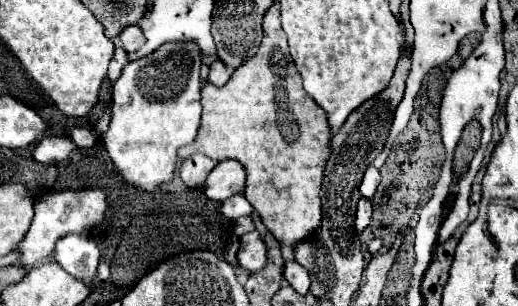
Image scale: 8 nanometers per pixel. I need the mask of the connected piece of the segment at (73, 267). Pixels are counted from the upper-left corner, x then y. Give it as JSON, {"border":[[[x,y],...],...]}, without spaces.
{"border":[[[67,234],[55,246],[55,260],[71,276],[91,284],[99,266],[99,248],[87,234]]]}

